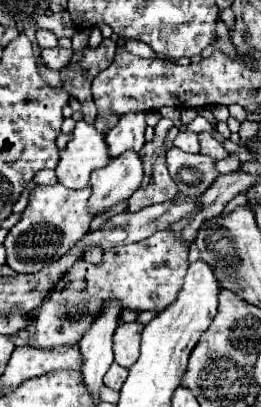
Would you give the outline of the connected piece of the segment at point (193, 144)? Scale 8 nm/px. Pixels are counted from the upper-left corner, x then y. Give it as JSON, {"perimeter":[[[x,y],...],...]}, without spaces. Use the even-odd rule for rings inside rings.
{"perimeter":[[[179,131],[179,135],[175,137],[173,145],[187,151],[187,153],[197,153],[199,151],[199,141],[197,141],[199,133],[195,131]]]}

